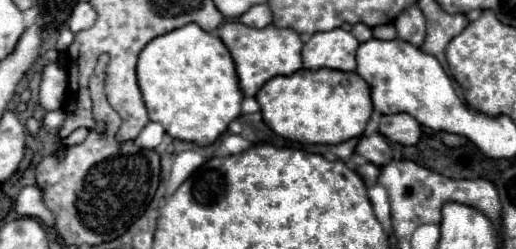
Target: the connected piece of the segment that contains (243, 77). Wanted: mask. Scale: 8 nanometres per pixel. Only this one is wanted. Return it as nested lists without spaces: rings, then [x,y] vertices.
[[[229,21],[219,27],[219,37],[227,45],[235,61],[239,85],[245,95],[253,97],[263,87],[263,83],[275,75],[291,75],[301,69],[303,43],[299,33],[293,29],[277,29],[275,25],[267,25],[265,29],[253,29],[237,21]]]

